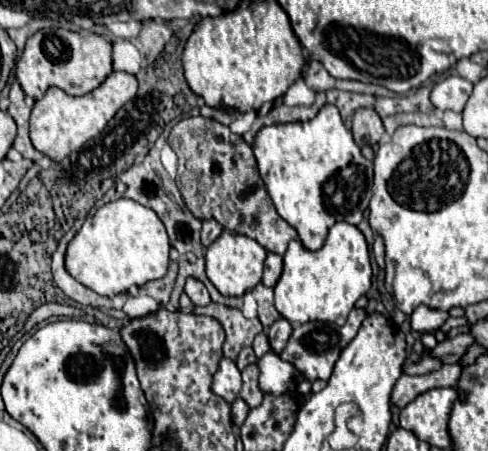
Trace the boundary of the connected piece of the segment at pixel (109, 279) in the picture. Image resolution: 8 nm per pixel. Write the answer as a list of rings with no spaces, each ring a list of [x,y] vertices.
[[[118,198],[118,200],[108,202],[102,208],[98,208],[94,216],[86,218],[84,226],[78,230],[78,234],[68,244],[66,270],[70,272],[70,276],[74,276],[80,284],[88,286],[90,290],[94,290],[102,296],[116,296],[120,292],[128,292],[132,286],[144,286],[146,282],[164,278],[164,274],[168,270],[168,262],[170,262],[168,250],[170,250],[168,234],[166,234],[162,220],[158,218],[158,214],[134,200]]]

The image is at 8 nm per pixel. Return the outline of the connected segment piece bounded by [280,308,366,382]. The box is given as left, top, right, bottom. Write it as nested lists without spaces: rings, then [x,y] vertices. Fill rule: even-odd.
[[[354,308],[346,320],[344,326],[338,326],[338,324],[330,324],[330,322],[306,322],[302,326],[296,326],[286,348],[282,350],[280,358],[284,360],[292,360],[292,364],[298,368],[300,376],[314,382],[314,380],[328,380],[330,374],[332,374],[332,368],[334,368],[334,362],[338,360],[342,348],[354,338],[354,332],[358,332],[360,328],[360,322],[364,320],[364,310],[358,310]]]

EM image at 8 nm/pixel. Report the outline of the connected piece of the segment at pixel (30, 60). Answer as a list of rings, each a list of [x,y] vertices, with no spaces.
[[[44,28],[44,30],[36,32],[34,36],[30,36],[30,40],[26,42],[24,54],[16,62],[16,78],[18,78],[24,94],[34,100],[40,100],[50,86],[62,88],[66,94],[72,94],[72,96],[82,96],[82,94],[98,88],[110,72],[112,72],[112,44],[106,38],[102,38],[100,34],[90,34],[90,32],[78,34],[78,32],[64,30],[64,28]]]

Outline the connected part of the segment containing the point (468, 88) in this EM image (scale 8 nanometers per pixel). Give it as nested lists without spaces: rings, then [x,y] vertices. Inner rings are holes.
[[[456,74],[444,78],[442,82],[438,82],[432,88],[430,100],[436,108],[440,110],[454,110],[454,112],[462,112],[468,96],[472,92],[472,84]]]

